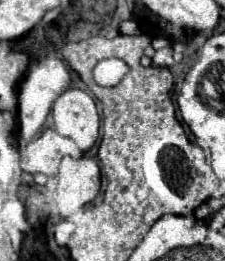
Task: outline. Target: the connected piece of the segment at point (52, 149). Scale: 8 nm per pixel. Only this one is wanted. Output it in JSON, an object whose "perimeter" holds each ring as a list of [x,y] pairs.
{"perimeter":[[[44,128],[20,150],[20,168],[28,174],[42,172],[46,176],[52,176],[58,172],[60,160],[68,154],[80,158],[82,150],[74,140],[60,136],[54,128]]]}

